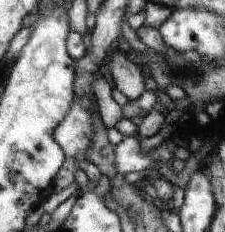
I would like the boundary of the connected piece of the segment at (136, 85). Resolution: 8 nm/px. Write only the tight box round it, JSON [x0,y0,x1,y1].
[109,55,146,102]

